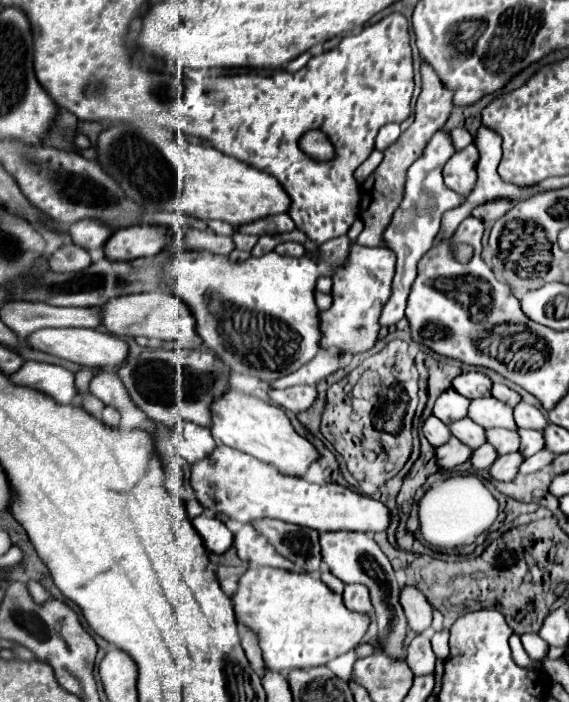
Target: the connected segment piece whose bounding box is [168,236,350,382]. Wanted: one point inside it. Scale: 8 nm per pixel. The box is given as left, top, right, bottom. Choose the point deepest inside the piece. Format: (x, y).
(268, 303)

